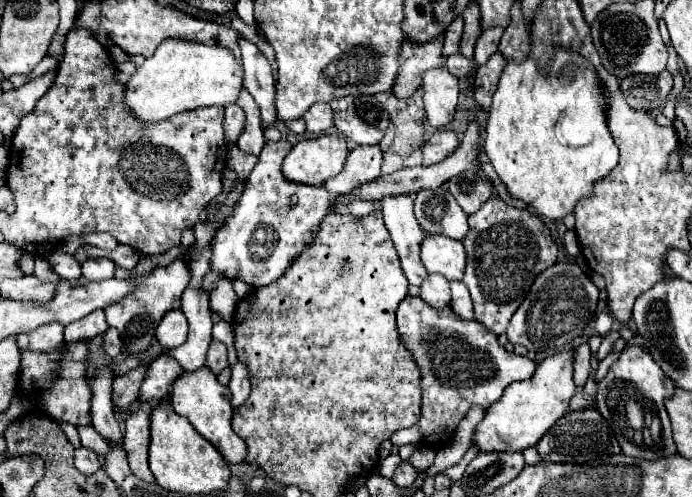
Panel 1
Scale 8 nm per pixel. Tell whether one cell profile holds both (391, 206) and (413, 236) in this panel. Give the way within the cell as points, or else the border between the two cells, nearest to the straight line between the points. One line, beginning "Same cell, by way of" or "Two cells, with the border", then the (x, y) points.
Same cell, by way of (407, 228)

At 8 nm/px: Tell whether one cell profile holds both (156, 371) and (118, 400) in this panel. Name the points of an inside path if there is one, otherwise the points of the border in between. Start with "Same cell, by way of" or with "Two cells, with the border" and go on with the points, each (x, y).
Two cells, with the border (138, 404), (137, 397), (139, 396), (139, 387), (141, 386), (141, 381), (143, 381), (146, 373), (146, 363)

